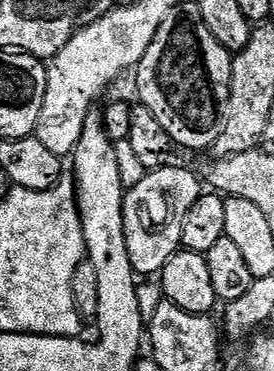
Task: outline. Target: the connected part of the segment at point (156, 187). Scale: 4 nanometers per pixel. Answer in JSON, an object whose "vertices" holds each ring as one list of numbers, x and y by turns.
{"vertices":[[170,166,155,168,144,173,145,177,125,194,125,237,127,254,131,254,131,266,141,278,153,278,161,267,181,248,183,222,203,194,203,184,193,172]]}

